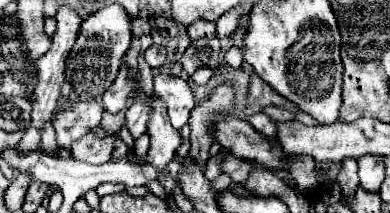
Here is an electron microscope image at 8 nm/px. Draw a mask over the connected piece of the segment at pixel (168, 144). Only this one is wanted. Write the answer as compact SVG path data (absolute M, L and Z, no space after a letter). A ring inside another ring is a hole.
M156 94L152 98L152 114L150 114L150 122L148 122L148 134L150 134L150 152L146 154L144 160L160 170L160 184L166 188L168 194L172 194L176 184L172 178L166 176L164 168L176 156L176 150L182 144L182 136L180 136L180 130L172 128L172 124L168 122L166 106L164 106L164 102L160 102L160 98Z

